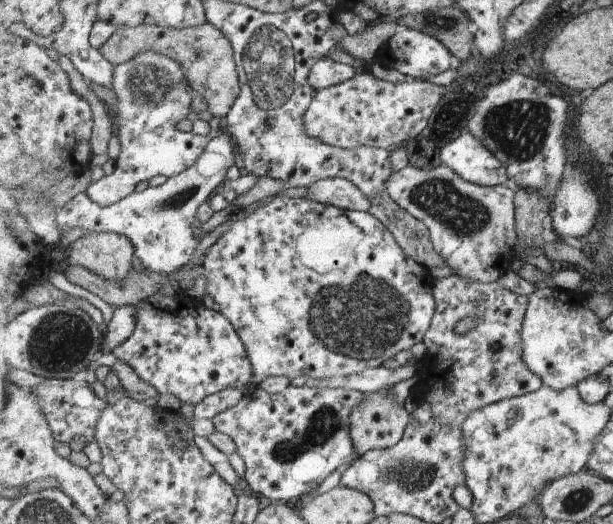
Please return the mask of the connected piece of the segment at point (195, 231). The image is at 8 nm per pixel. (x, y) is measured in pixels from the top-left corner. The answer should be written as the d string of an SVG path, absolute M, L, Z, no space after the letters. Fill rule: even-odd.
M223 131L217 137L212 139L208 144L208 148L204 150L204 154L198 159L198 162L188 168L186 172L182 172L178 176L173 176L167 181L157 187L147 187L141 192L133 192L128 195L124 200L120 200L112 206L104 207L93 201L87 192L78 193L72 200L68 201L57 216L58 228L62 233L66 233L71 228L84 228L88 232L116 232L124 236L128 236L135 246L135 256L141 260L143 266L152 272L161 272L162 274L171 275L184 265L190 262L194 251L200 246L203 234L200 231L200 220L196 216L198 208L202 204L208 202L208 198L212 196L215 188L218 188L226 179L226 174L230 172L230 168L236 162L236 154L238 154L234 136L229 131Z

